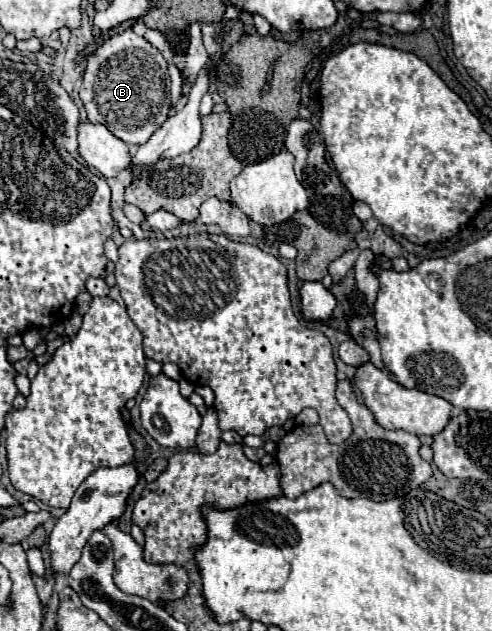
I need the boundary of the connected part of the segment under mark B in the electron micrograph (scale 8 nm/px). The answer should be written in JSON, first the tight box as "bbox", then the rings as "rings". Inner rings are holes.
{"bbox":[79,28,169,144],"rings":[[[133,28],[109,38],[93,54],[87,56],[83,84],[79,96],[85,104],[87,118],[93,124],[103,124],[111,134],[127,144],[145,144],[169,116],[169,70],[163,54],[151,46]]]}

